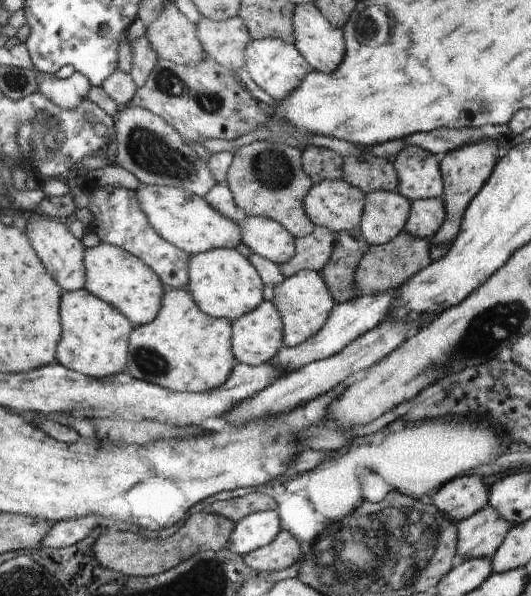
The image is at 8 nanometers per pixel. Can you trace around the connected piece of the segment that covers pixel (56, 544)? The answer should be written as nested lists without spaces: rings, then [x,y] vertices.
[[[90,515],[76,520],[52,523],[45,539],[41,542],[43,548],[64,548],[75,545],[85,539],[98,525],[99,516]]]

